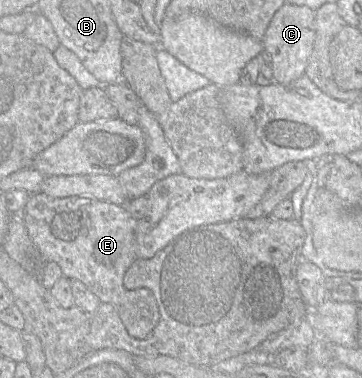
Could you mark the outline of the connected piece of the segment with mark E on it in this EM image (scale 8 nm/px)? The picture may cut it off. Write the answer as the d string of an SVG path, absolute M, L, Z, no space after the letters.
M43 192L31 194L20 215L27 232L38 249L43 261L57 263L63 276L80 280L95 294L101 303L111 303L119 312L130 335L137 338L153 336L161 315L158 313L157 301L148 288L129 290L123 286L123 278L137 259L135 254L135 238L137 221L128 211L126 205L116 205L87 196L70 196L64 198L50 197Z

